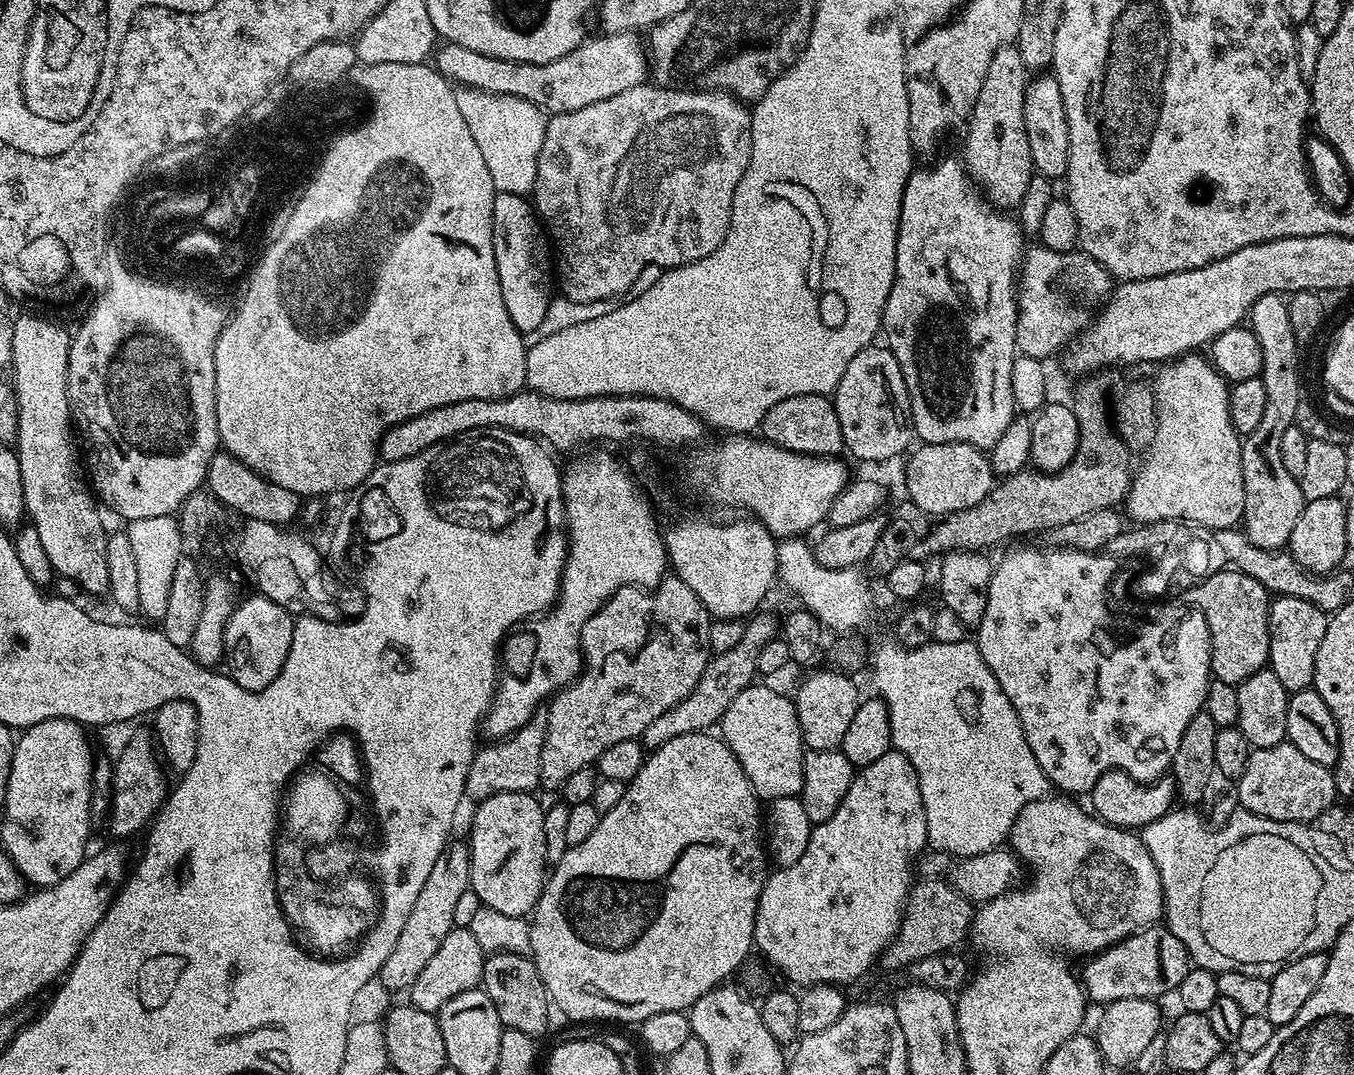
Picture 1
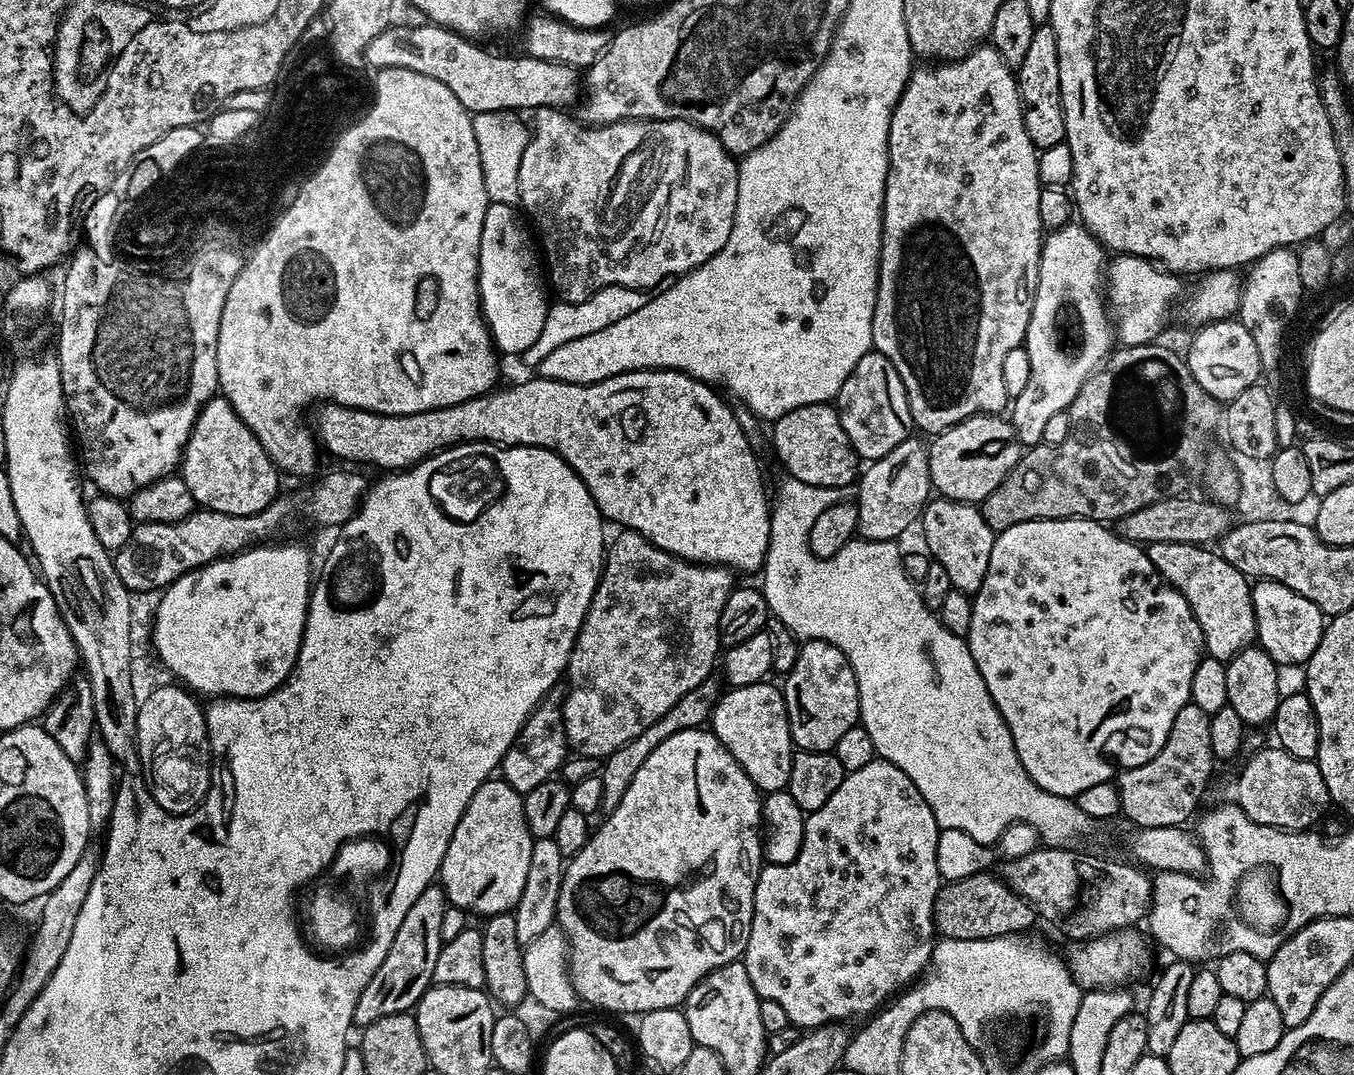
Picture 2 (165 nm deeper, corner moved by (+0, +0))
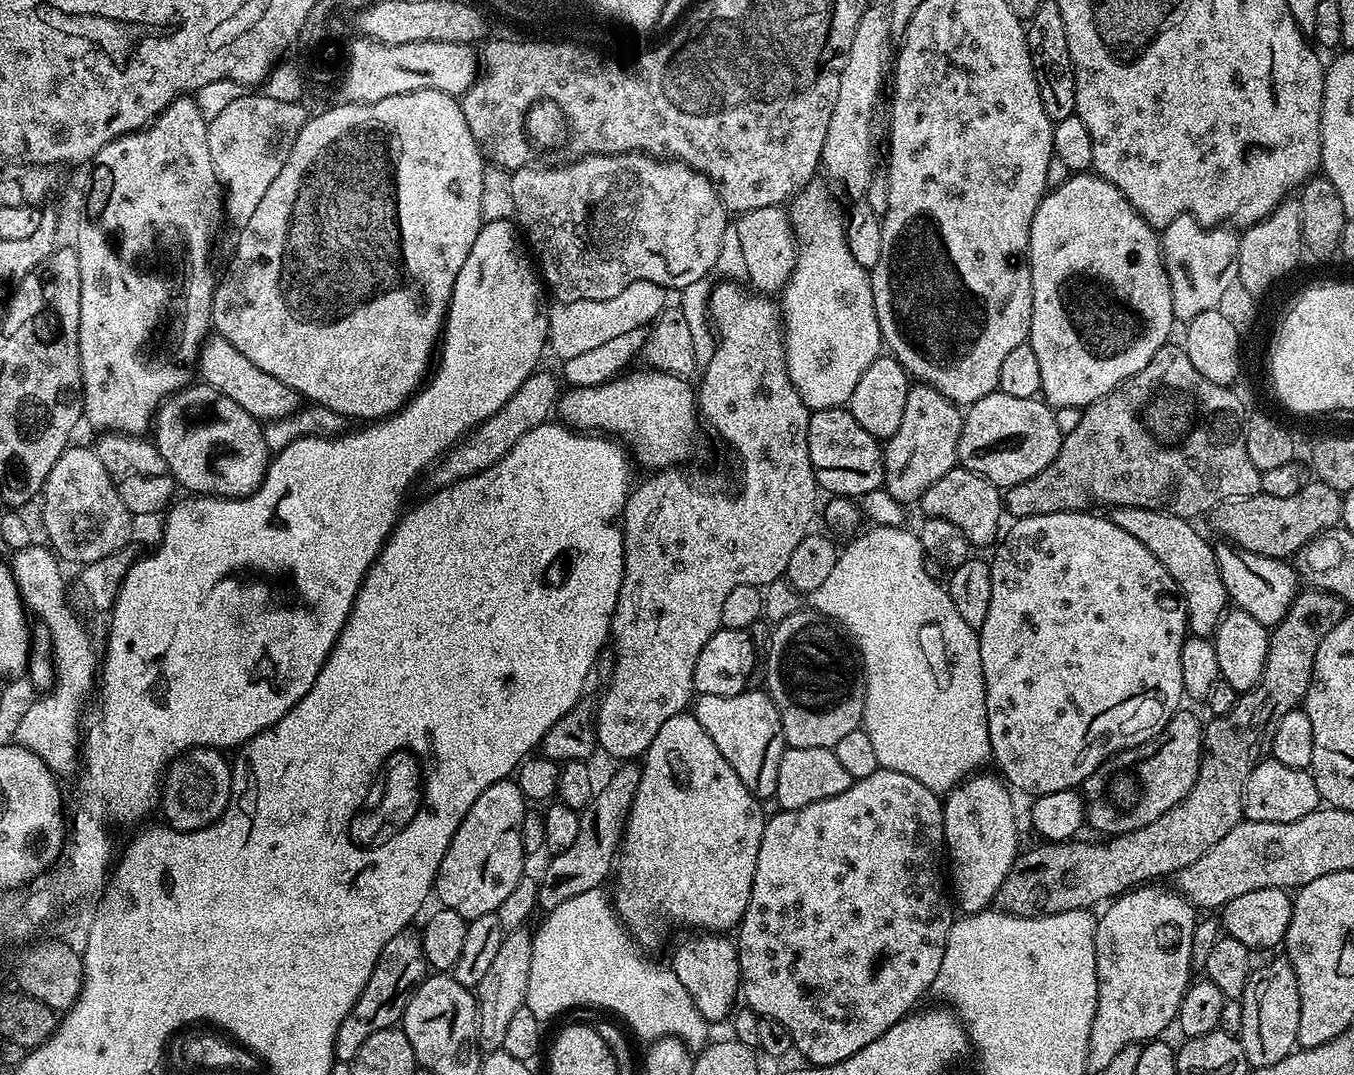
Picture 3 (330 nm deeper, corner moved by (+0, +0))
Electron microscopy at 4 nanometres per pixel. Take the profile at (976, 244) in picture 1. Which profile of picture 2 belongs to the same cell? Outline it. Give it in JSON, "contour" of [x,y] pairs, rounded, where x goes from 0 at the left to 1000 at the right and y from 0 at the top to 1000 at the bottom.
{"contour":[[[722,43],[710,56],[691,58],[682,62],[685,63],[677,62],[671,71],[657,110],[656,165],[653,178],[650,258],[644,297],[644,322],[660,337],[660,344],[663,344],[663,352],[666,352],[666,359],[669,363],[674,395],[685,404],[691,404],[717,387],[739,385],[745,379],[746,369],[743,367],[740,352],[740,337],[746,326],[756,319],[767,262],[768,228],[773,216],[767,203],[767,180],[770,174],[767,166],[767,140],[764,132],[761,132],[761,125],[758,125],[756,97],[753,93],[753,83],[750,81],[750,67],[732,43]]]}

